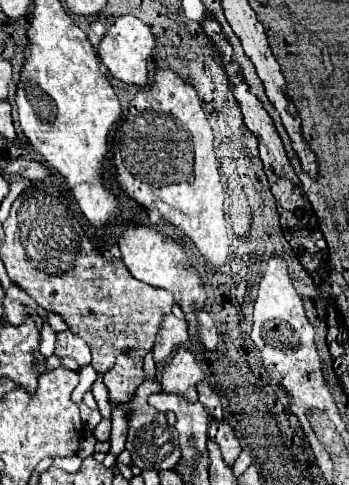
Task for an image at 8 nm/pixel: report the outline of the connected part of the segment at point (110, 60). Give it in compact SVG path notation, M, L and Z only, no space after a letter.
M121 16L103 34L97 54L113 78L127 82L127 84L135 84L135 86L145 86L147 84L147 60L151 58L153 48L155 48L155 38L151 36L149 26L145 26L135 16Z

